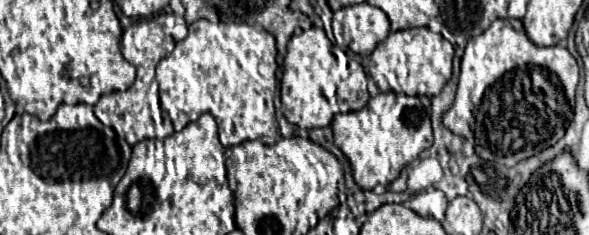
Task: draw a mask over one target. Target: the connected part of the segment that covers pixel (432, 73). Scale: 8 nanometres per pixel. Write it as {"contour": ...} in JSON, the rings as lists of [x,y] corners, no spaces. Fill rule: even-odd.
{"contour":[[[428,27],[406,29],[390,33],[388,39],[372,51],[368,73],[380,91],[434,97],[452,76],[452,57],[454,49],[442,35],[432,33]]]}

